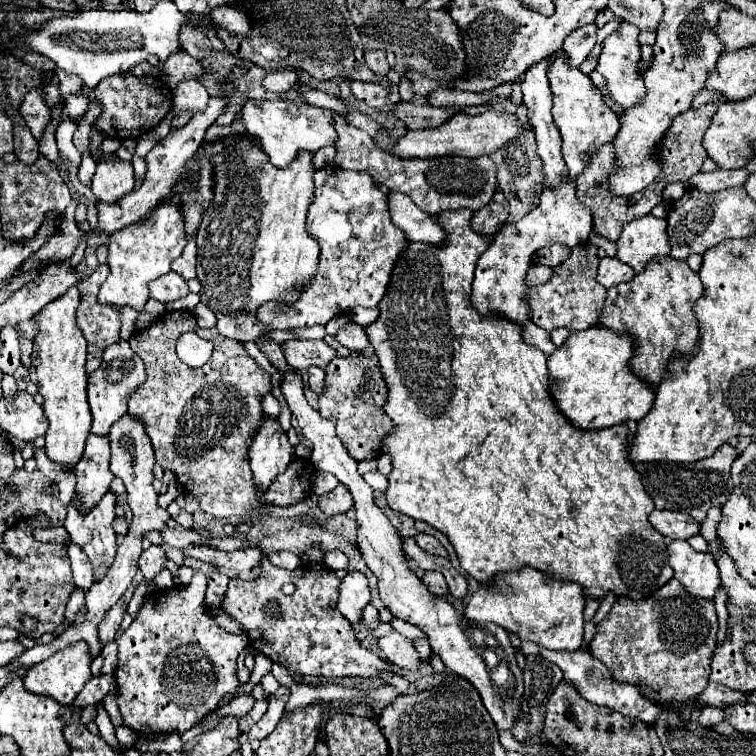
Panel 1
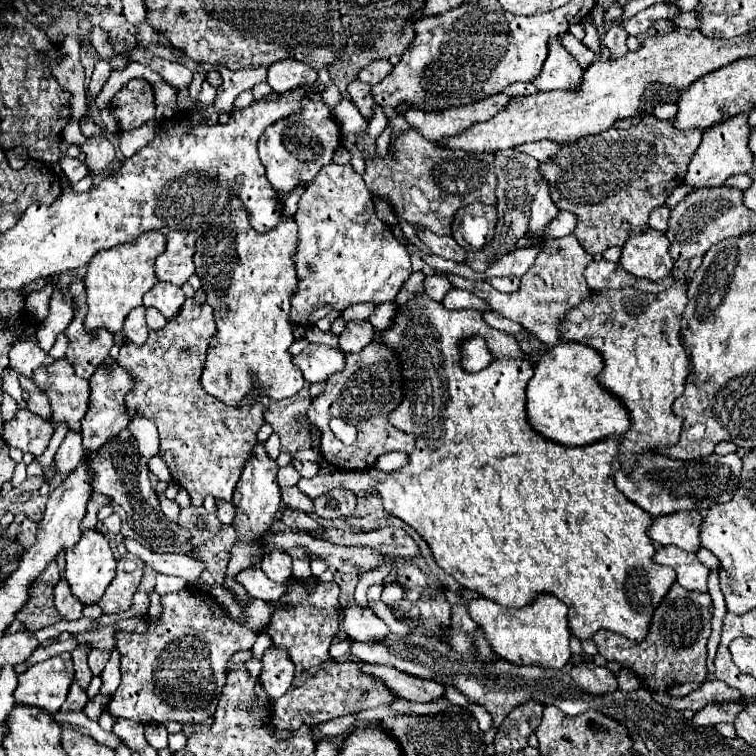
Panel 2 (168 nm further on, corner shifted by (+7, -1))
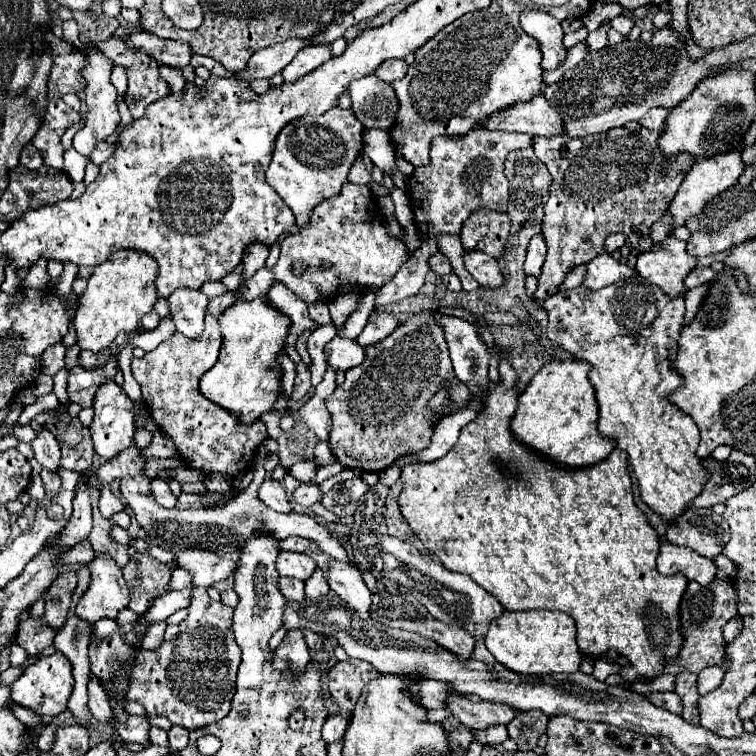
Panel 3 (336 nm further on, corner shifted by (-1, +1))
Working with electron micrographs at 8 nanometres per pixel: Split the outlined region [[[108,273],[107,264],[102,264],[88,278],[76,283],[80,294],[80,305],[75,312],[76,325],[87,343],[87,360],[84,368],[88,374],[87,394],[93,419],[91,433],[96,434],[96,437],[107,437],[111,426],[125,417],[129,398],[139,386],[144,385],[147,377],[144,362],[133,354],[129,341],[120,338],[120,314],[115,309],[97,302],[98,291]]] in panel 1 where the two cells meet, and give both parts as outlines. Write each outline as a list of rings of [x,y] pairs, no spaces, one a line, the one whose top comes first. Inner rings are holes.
[[[102,264],[96,268],[95,272],[92,272],[88,278],[83,278],[81,281],[76,283],[76,288],[80,294],[80,305],[76,308],[76,325],[81,330],[87,343],[87,360],[85,370],[88,375],[96,372],[99,369],[102,362],[102,355],[104,350],[108,346],[119,342],[120,338],[120,314],[109,306],[100,305],[97,302],[97,294],[100,291],[100,286],[107,278],[109,269],[107,264]]]
[[[121,339],[104,350],[99,369],[88,375],[87,394],[93,419],[92,434],[96,434],[96,437],[108,436],[111,426],[125,417],[129,398],[139,389],[139,386],[144,385],[146,377],[144,362],[133,354],[129,341]]]

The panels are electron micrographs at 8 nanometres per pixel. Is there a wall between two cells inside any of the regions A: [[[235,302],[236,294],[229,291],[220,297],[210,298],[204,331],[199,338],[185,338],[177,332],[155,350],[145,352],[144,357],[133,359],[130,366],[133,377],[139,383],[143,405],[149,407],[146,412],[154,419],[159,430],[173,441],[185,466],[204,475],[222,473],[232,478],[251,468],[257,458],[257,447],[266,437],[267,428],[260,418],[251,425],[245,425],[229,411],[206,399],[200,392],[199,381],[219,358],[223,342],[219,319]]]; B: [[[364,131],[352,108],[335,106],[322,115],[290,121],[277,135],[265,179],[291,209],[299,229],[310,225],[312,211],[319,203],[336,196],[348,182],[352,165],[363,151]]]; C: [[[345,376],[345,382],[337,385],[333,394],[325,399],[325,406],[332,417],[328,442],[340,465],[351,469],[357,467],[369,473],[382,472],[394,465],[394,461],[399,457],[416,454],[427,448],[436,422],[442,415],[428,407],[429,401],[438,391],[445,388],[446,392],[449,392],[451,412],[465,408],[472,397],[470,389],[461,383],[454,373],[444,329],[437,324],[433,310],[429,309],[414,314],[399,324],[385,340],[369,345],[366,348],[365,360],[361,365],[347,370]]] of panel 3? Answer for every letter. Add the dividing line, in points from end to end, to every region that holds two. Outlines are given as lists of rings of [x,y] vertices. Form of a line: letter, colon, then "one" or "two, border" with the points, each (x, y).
A: one
B: one
C: one

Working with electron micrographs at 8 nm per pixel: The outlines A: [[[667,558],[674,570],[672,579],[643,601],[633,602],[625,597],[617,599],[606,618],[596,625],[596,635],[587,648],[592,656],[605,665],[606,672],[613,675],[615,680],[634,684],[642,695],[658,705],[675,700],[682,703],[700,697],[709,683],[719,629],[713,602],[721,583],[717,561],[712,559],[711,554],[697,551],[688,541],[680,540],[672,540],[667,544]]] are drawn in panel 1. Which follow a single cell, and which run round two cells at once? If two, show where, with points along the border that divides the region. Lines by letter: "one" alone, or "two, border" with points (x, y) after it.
A: two, border (673, 577), (695, 596), (712, 599)

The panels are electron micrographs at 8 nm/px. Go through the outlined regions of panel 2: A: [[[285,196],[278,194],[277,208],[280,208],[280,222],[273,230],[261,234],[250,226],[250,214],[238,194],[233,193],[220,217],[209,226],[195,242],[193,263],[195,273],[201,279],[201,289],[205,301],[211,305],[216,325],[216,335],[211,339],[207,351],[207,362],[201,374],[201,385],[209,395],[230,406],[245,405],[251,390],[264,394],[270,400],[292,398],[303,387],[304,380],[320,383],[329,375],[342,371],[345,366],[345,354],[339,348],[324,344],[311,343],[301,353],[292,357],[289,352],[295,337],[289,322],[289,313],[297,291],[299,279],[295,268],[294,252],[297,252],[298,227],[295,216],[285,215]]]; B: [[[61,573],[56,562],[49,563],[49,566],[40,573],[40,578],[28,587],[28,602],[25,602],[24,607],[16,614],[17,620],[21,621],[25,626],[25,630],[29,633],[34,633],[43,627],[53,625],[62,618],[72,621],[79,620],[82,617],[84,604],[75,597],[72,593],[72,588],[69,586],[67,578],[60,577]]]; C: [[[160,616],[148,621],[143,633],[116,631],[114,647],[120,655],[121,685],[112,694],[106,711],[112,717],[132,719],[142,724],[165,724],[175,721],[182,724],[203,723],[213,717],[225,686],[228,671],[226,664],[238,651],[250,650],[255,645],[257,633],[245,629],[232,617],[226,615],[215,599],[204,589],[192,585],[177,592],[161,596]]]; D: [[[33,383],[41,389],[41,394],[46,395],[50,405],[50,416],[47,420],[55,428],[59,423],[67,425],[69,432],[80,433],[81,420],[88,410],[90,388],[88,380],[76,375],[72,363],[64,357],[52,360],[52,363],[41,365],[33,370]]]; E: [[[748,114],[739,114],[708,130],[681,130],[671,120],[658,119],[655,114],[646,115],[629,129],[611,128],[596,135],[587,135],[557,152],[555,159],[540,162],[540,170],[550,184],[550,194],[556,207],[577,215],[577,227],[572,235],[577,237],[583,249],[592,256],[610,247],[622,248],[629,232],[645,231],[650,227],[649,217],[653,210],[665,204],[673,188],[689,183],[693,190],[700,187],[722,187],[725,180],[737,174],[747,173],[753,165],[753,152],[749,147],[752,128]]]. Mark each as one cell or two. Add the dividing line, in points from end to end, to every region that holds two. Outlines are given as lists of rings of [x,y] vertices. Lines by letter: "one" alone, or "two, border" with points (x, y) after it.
A: two, border (292, 357), (292, 363), (301, 372), (304, 379)
B: two, border (61, 579), (56, 583), (52, 592), (53, 605), (62, 617)
C: one
D: one
E: two, border (702, 131), (701, 140), (694, 150), (684, 174), (684, 181)

